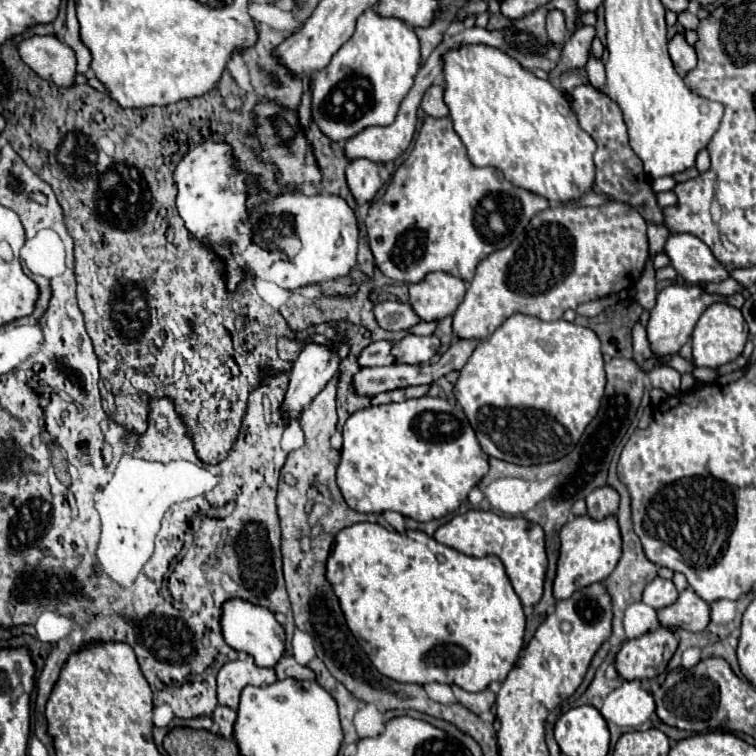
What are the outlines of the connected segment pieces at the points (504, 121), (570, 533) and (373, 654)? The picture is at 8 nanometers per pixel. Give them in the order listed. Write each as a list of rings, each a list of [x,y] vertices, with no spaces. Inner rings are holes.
[[[482,43],[448,49],[442,63],[444,101],[476,167],[498,167],[510,183],[558,203],[592,189],[596,143],[580,129],[568,101],[550,81],[538,79],[514,57]]]
[[[588,515],[574,517],[568,521],[560,531],[560,559],[558,559],[558,571],[554,579],[554,597],[556,599],[568,599],[574,591],[604,581],[616,567],[622,555],[622,539],[620,529],[614,515],[608,515],[608,519],[588,519]]]
[[[356,523],[352,527],[342,529],[336,535],[336,545],[334,545],[334,549],[328,557],[328,565],[326,565],[326,577],[332,583],[338,599],[340,599],[340,607],[344,611],[346,623],[348,623],[350,631],[354,633],[356,641],[362,645],[362,649],[366,651],[366,655],[370,657],[374,667],[382,675],[386,675],[394,681],[420,683],[420,685],[426,685],[426,683],[448,683],[448,685],[452,685],[454,683],[454,685],[458,685],[466,691],[478,693],[478,691],[488,689],[488,685],[492,681],[504,681],[508,677],[508,673],[518,663],[518,657],[520,657],[520,651],[522,651],[522,645],[524,645],[526,617],[524,617],[524,611],[522,611],[520,597],[516,595],[516,591],[514,591],[514,587],[508,579],[508,573],[504,571],[504,565],[500,563],[500,557],[496,557],[496,555],[488,555],[488,557],[480,557],[480,559],[478,557],[468,557],[464,553],[458,553],[452,547],[446,547],[446,545],[438,543],[434,537],[426,535],[424,531],[396,533],[396,531],[384,529],[382,525],[376,525],[376,523]],[[440,649],[446,649],[450,653],[448,659],[442,659],[442,663],[438,659]]]

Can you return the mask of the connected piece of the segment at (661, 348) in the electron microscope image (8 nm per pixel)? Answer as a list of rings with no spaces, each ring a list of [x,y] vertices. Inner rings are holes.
[[[668,285],[666,289],[662,289],[658,293],[658,301],[656,301],[656,307],[650,311],[650,321],[648,321],[648,341],[650,341],[650,347],[654,351],[654,359],[648,359],[644,363],[644,371],[650,371],[656,367],[656,359],[658,357],[664,357],[664,355],[670,355],[670,353],[678,353],[680,347],[690,339],[692,335],[692,329],[698,321],[698,317],[706,311],[708,305],[716,303],[716,301],[726,301],[728,305],[740,309],[744,305],[744,295],[742,293],[734,293],[734,295],[716,295],[716,293],[708,293],[704,291],[704,287],[700,285]]]

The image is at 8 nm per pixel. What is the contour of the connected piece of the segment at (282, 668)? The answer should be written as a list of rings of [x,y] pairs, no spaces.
[[[284,655],[278,665],[274,667],[278,679],[286,679],[286,677],[294,677],[294,679],[316,679],[316,673],[310,667],[304,667],[300,663],[296,663],[294,657]]]

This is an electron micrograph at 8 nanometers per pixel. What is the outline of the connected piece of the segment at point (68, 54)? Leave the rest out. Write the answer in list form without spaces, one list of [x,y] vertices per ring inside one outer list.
[[[32,35],[18,45],[22,61],[42,79],[58,87],[70,87],[76,73],[74,51],[54,35]]]

